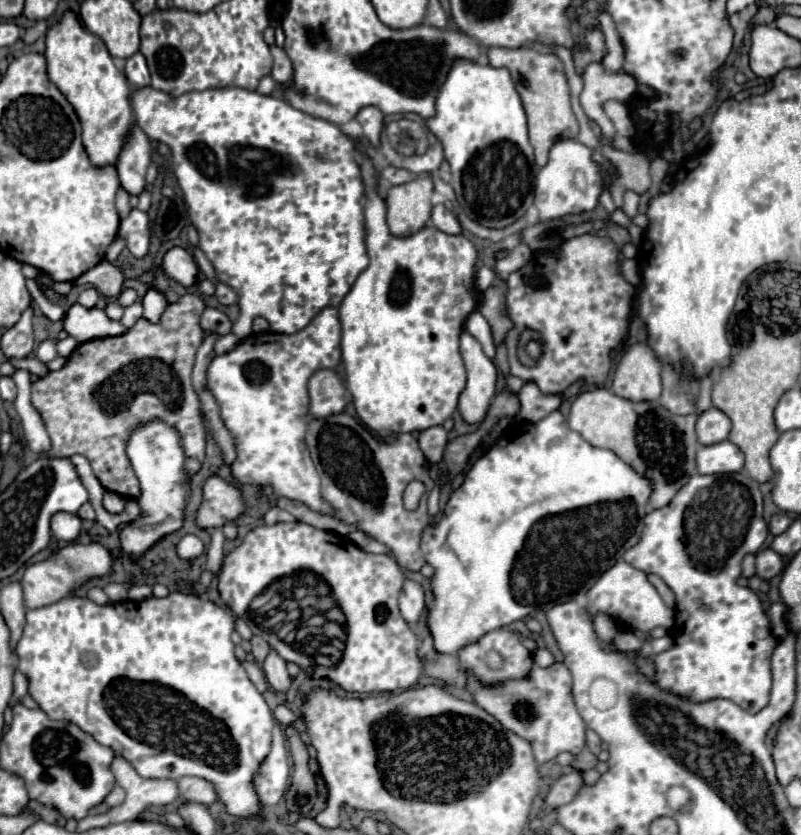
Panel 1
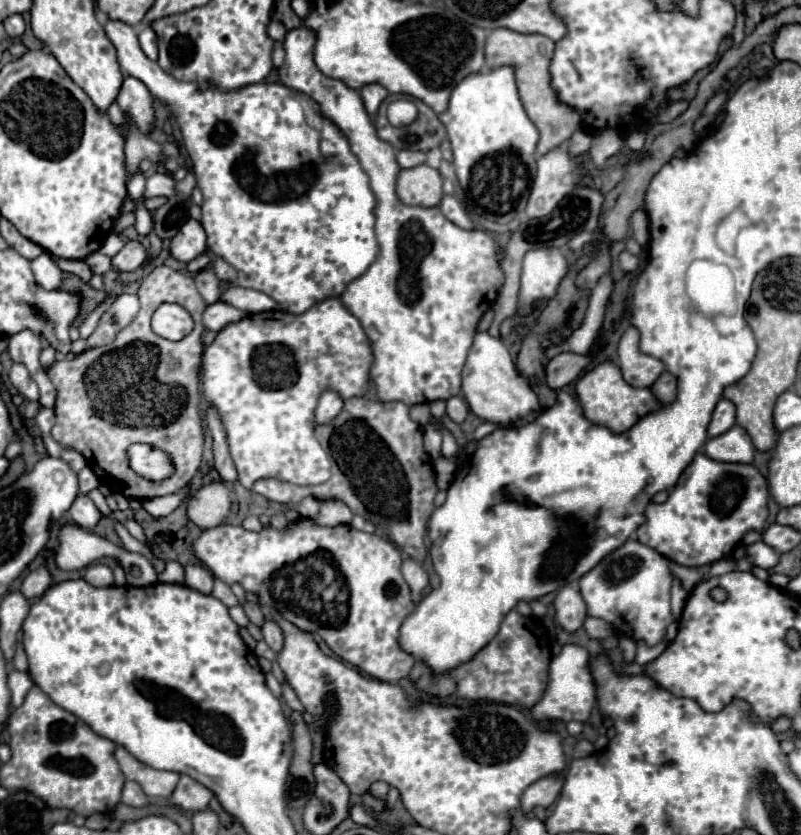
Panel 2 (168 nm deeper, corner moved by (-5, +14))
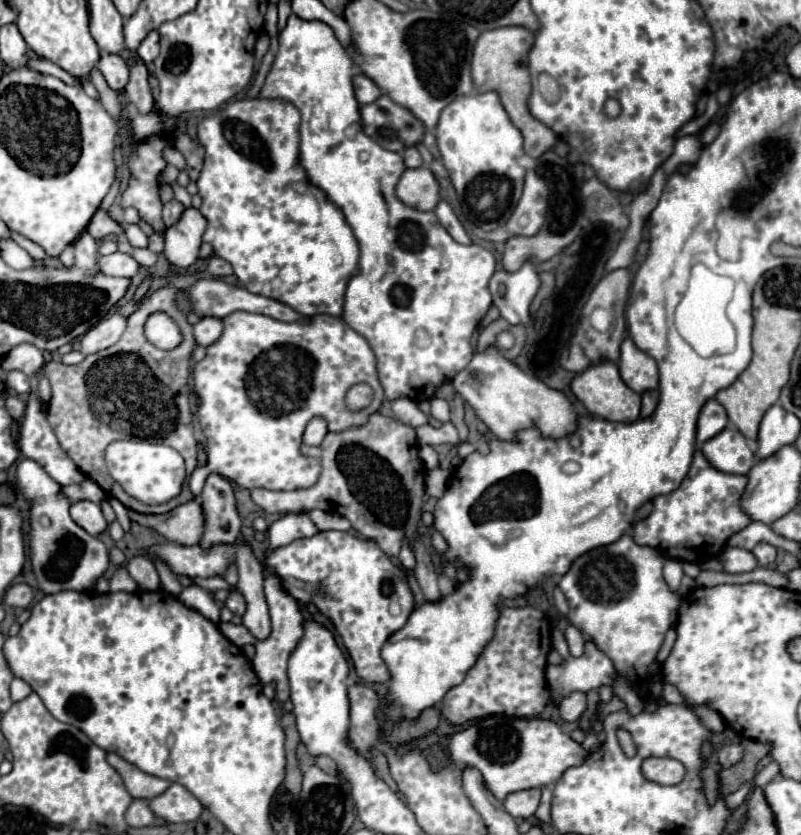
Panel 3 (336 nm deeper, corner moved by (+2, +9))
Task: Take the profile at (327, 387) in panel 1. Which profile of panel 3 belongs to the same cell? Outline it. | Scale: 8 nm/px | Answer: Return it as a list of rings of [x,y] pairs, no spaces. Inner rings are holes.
[[[314,417],[314,419],[310,419],[310,423],[306,425],[304,443],[308,443],[308,445],[320,445],[326,433],[328,433],[328,423],[326,423],[326,419]]]

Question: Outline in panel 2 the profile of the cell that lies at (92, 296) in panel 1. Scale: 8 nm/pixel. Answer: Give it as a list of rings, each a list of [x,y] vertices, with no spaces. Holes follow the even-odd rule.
[[[101,252],[89,254],[89,256],[87,256],[87,264],[91,266],[91,270],[93,270],[95,274],[103,274],[103,272],[107,272],[107,270],[113,268],[113,266],[111,266],[111,258],[109,258],[109,256],[103,256]]]

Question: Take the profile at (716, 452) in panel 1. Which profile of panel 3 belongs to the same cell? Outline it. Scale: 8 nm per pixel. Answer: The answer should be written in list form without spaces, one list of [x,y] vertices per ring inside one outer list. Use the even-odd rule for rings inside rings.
[[[726,427],[720,435],[708,439],[700,451],[718,471],[724,473],[746,475],[754,463],[754,453],[736,427]]]

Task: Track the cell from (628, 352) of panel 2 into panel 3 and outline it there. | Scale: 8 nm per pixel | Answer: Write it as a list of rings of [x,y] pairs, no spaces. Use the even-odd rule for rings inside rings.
[[[630,337],[622,341],[620,347],[620,361],[618,369],[622,375],[622,381],[634,389],[634,391],[650,391],[658,387],[658,367],[652,357],[648,357],[644,351],[636,349]]]

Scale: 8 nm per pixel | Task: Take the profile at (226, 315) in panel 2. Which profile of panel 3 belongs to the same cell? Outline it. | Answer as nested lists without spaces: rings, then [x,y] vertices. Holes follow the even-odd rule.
[[[202,317],[196,325],[194,325],[194,339],[198,345],[208,347],[210,343],[214,343],[220,335],[222,335],[222,319],[216,317]]]

